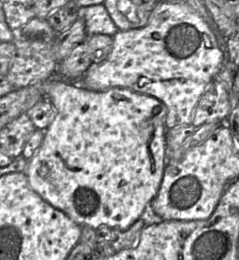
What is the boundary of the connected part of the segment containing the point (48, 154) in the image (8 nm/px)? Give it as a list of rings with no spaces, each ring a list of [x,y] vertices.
[[[60,77],[44,82],[44,94],[54,107],[54,115],[44,131],[41,146],[24,172],[30,188],[80,226],[89,226],[94,230],[101,226],[126,230],[151,204],[167,166],[167,107],[152,96],[130,89],[92,91]]]

